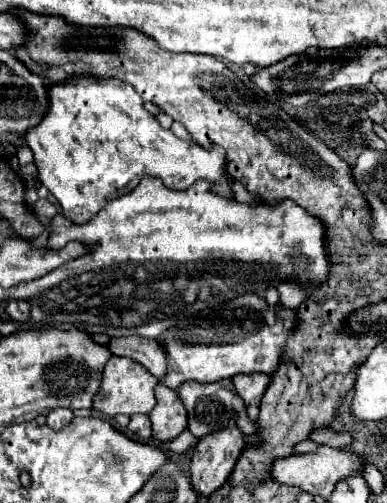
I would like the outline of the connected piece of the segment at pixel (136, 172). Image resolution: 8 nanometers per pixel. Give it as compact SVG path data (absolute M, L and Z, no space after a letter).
M76 75L66 79L64 83L52 83L48 87L50 107L40 125L28 129L24 135L28 147L34 153L34 163L38 167L38 175L44 187L56 197L62 207L62 215L72 219L74 223L86 223L92 219L108 199L116 199L128 193L142 175L162 177L164 185L174 189L188 189L194 181L206 179L214 183L214 191L226 197L234 197L230 183L224 179L224 149L204 149L186 139L178 139L172 131L164 131L156 117L152 117L144 105L142 97L134 91L132 85L120 79L98 79L92 75Z

